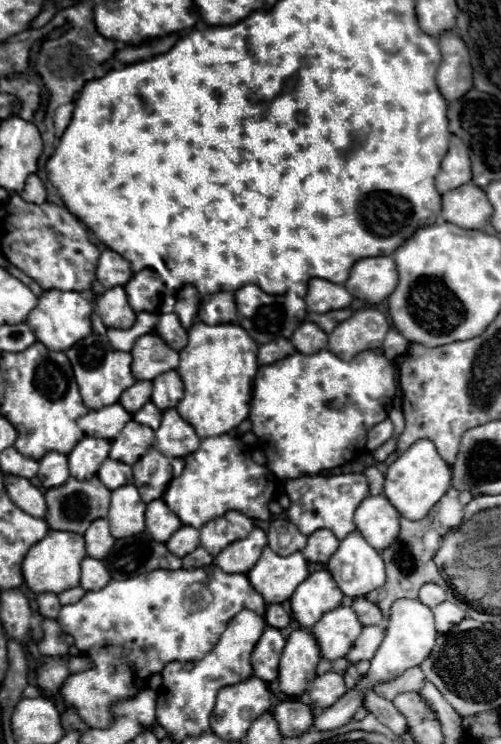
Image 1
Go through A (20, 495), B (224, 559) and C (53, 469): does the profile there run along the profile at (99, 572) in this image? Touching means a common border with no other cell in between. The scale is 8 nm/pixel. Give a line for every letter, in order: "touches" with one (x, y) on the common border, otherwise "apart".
A: apart
B: apart
C: apart

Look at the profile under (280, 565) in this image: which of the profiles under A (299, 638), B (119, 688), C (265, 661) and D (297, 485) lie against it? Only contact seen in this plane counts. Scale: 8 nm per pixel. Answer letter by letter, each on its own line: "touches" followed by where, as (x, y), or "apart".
A: apart
B: touches (255, 590)
C: apart
D: apart

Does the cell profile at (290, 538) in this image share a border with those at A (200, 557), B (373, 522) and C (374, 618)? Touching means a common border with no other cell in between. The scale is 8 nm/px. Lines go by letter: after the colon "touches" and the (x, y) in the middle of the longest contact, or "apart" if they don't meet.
A: apart
B: apart
C: apart

